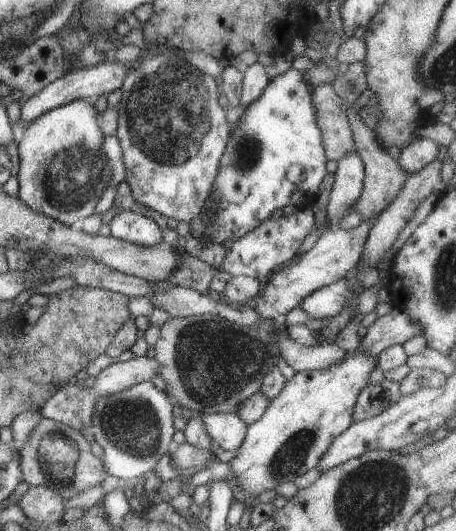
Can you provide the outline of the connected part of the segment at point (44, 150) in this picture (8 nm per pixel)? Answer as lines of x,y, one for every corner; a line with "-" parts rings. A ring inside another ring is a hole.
84,97
70,103
42,111
41,115
18,132
17,155
19,169
18,197
26,207
38,214
46,215
64,225
77,225
83,218
89,217
111,178
111,166
108,157
102,153
102,131
100,131
99,114
93,107
93,101

